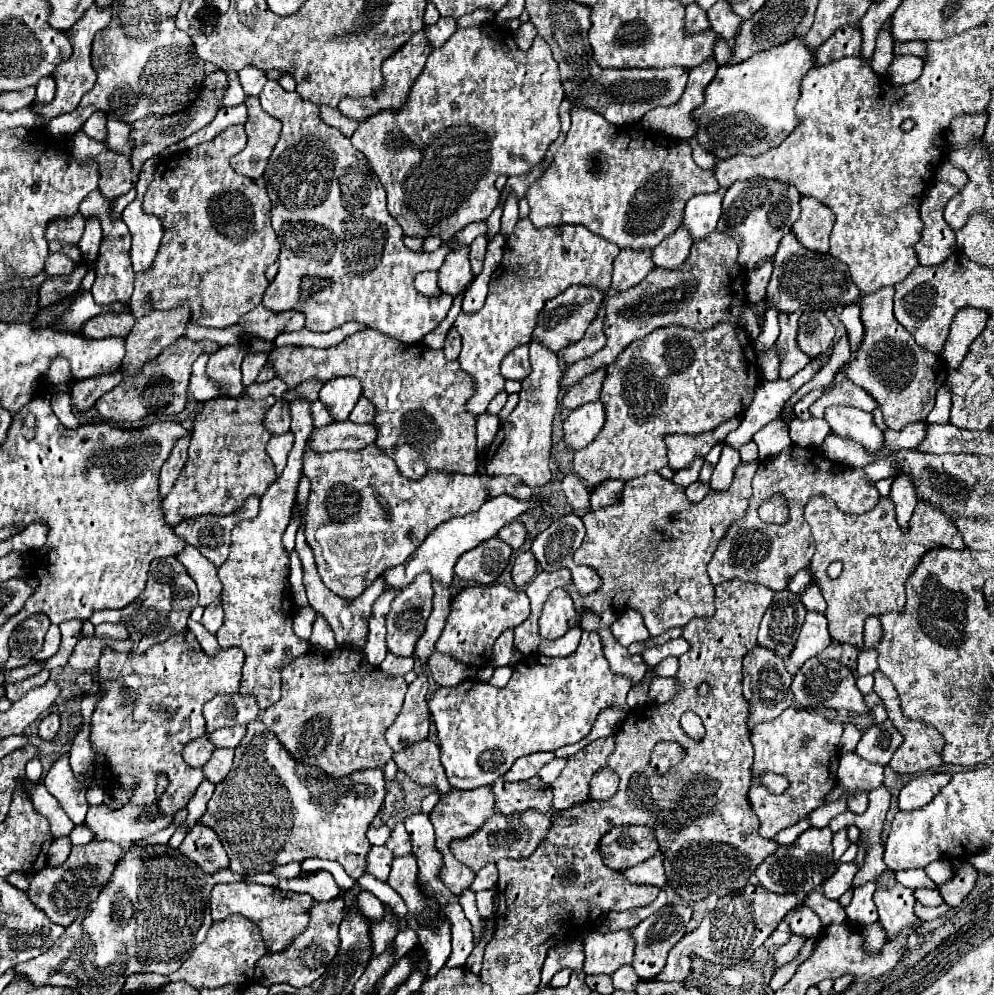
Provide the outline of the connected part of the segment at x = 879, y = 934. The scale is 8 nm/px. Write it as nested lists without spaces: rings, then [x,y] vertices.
[[[878,921],[862,927],[860,935],[865,939],[864,951],[866,953],[880,953],[880,949],[884,947],[884,941],[886,941],[886,933]]]

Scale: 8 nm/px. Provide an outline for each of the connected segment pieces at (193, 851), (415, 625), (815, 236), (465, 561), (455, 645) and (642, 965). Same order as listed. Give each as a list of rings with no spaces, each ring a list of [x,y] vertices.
[[[194,825],[186,839],[180,845],[180,853],[196,861],[204,873],[216,873],[220,869],[228,869],[228,855],[218,839],[218,835],[204,825]]]
[[[422,573],[420,577],[414,579],[412,585],[408,585],[408,589],[400,591],[392,601],[392,609],[386,617],[386,629],[388,629],[386,647],[388,647],[388,651],[398,657],[414,655],[414,645],[420,639],[420,635],[424,633],[430,613],[432,613],[432,577],[428,573]]]
[[[812,197],[800,199],[800,217],[792,225],[792,233],[796,239],[812,251],[826,253],[828,251],[828,237],[834,227],[834,213]]]
[[[492,537],[492,541],[484,541],[484,545],[472,549],[472,553],[464,553],[464,557],[456,561],[454,571],[464,581],[492,583],[506,569],[510,555],[512,549],[502,539]]]
[[[492,583],[492,585],[478,585],[478,587],[464,587],[452,597],[450,615],[446,627],[436,641],[436,649],[462,661],[472,667],[484,667],[492,659],[492,645],[504,629],[518,627],[530,613],[530,601],[524,591],[508,589],[506,585]]]
[[[666,905],[660,911],[652,913],[648,919],[644,919],[640,925],[636,925],[630,931],[632,933],[632,941],[636,943],[632,967],[642,979],[650,979],[662,969],[662,963],[666,961],[668,951],[684,937],[690,917],[692,917],[692,909],[688,905]]]

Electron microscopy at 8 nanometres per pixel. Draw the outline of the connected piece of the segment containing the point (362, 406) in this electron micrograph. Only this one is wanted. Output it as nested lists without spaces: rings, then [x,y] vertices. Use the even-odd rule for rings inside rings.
[[[360,397],[360,401],[350,413],[350,421],[352,423],[372,423],[372,419],[374,419],[374,405],[366,397]]]

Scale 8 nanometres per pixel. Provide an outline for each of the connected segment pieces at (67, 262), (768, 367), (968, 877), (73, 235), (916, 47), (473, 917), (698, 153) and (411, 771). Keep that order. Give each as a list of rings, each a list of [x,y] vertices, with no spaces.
[[[50,253],[48,261],[46,261],[46,271],[50,277],[54,275],[70,275],[74,271],[76,263],[72,259],[68,259],[64,253]]]
[[[774,347],[766,355],[760,355],[758,365],[760,365],[760,375],[764,379],[768,379],[768,381],[778,379],[778,355],[776,355]]]
[[[962,861],[960,869],[956,871],[956,877],[952,877],[948,883],[940,885],[940,895],[944,897],[946,905],[956,907],[964,901],[964,897],[972,891],[974,881],[976,881],[976,867],[970,861]]]
[[[76,213],[74,217],[52,221],[48,225],[48,229],[46,229],[46,239],[48,241],[64,241],[64,243],[70,243],[70,245],[78,245],[82,233],[84,233],[84,217],[80,213]]]
[[[896,41],[894,49],[896,49],[896,53],[912,53],[912,55],[920,55],[924,59],[924,47],[920,43],[914,43],[914,41],[910,41],[910,43],[898,43]]]
[[[464,889],[464,891],[458,895],[458,899],[460,899],[460,905],[462,905],[462,909],[464,909],[468,921],[472,923],[472,931],[474,931],[474,937],[476,937],[476,941],[478,941],[480,929],[482,929],[482,917],[480,917],[478,911],[476,911],[474,891],[472,891],[472,889]]]
[[[696,143],[694,149],[692,149],[692,159],[694,159],[696,165],[702,167],[702,169],[710,169],[710,165],[714,165],[714,155],[708,153],[706,149],[702,149],[698,143]]]
[[[425,739],[414,743],[402,753],[394,753],[392,759],[412,781],[432,785],[440,795],[446,795],[452,789],[440,763],[440,747],[435,742]]]

